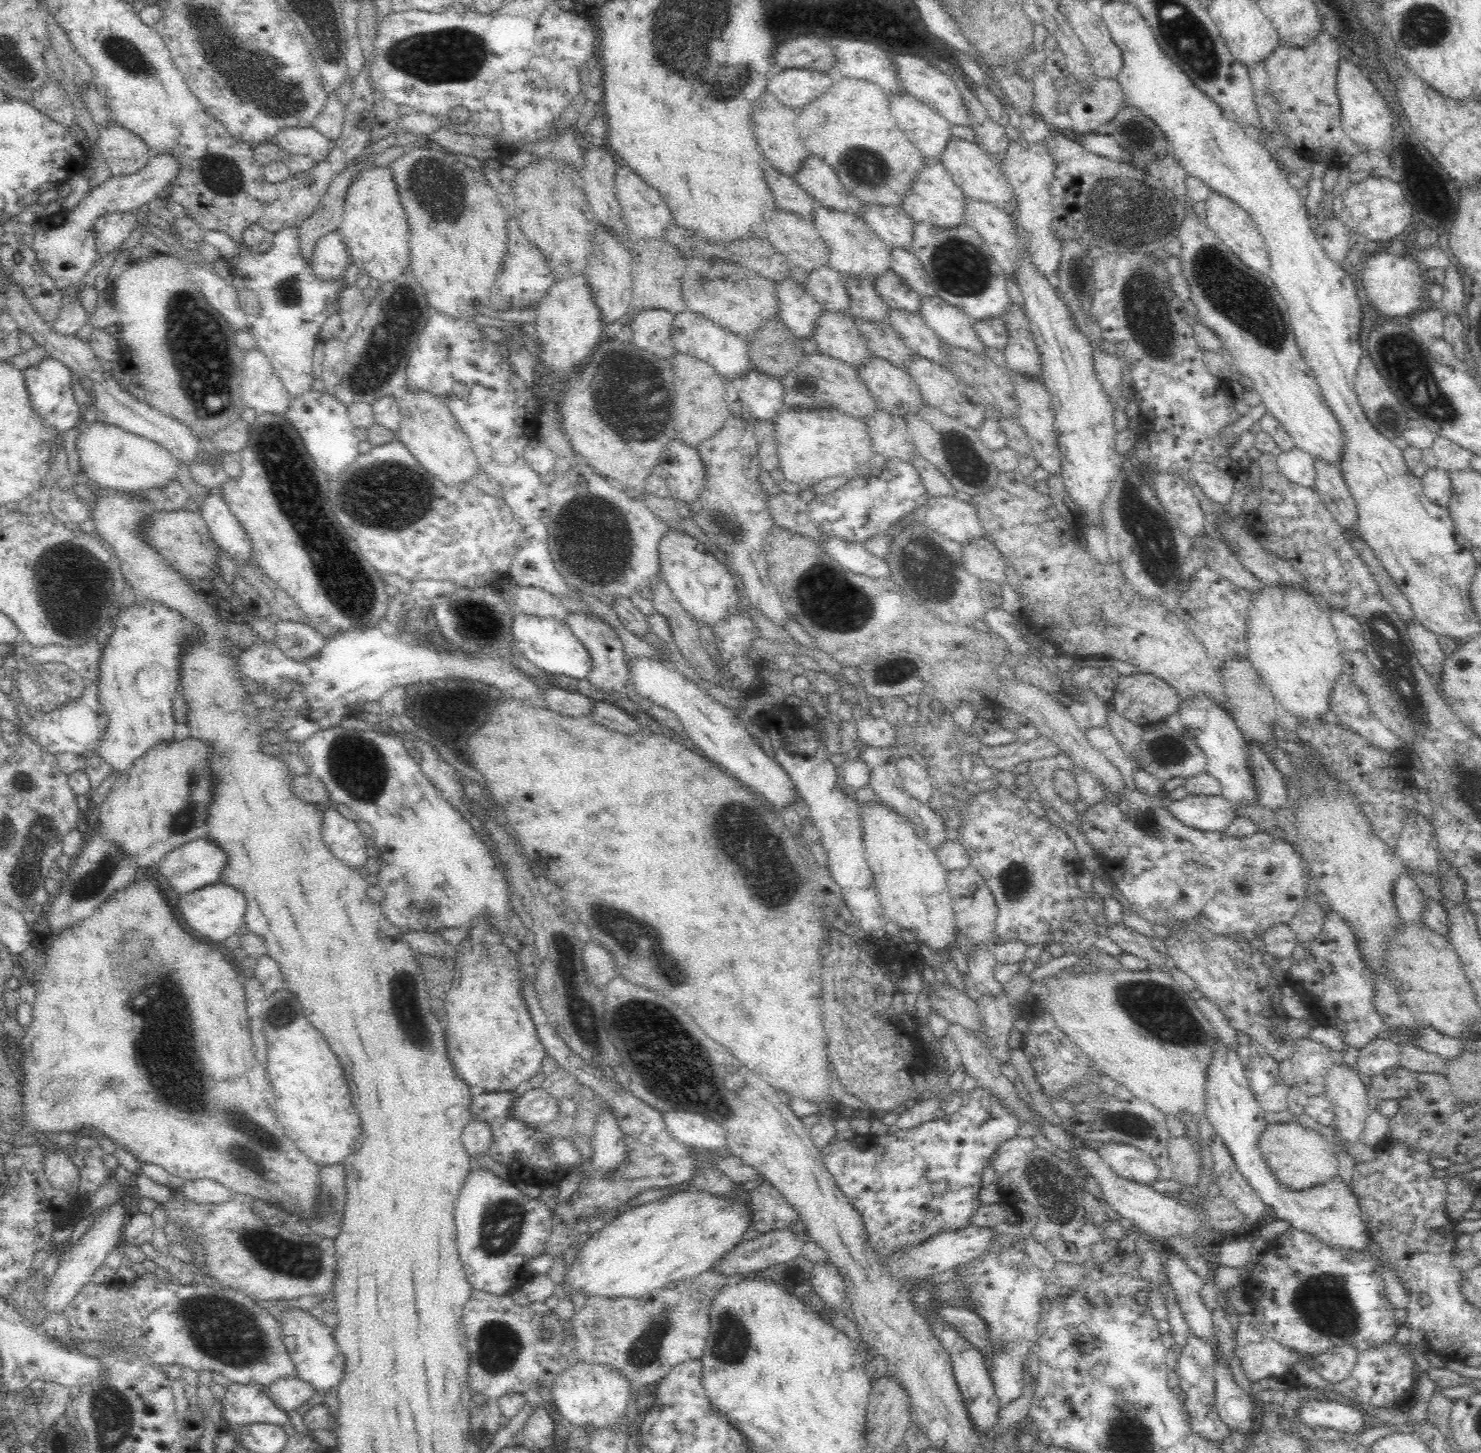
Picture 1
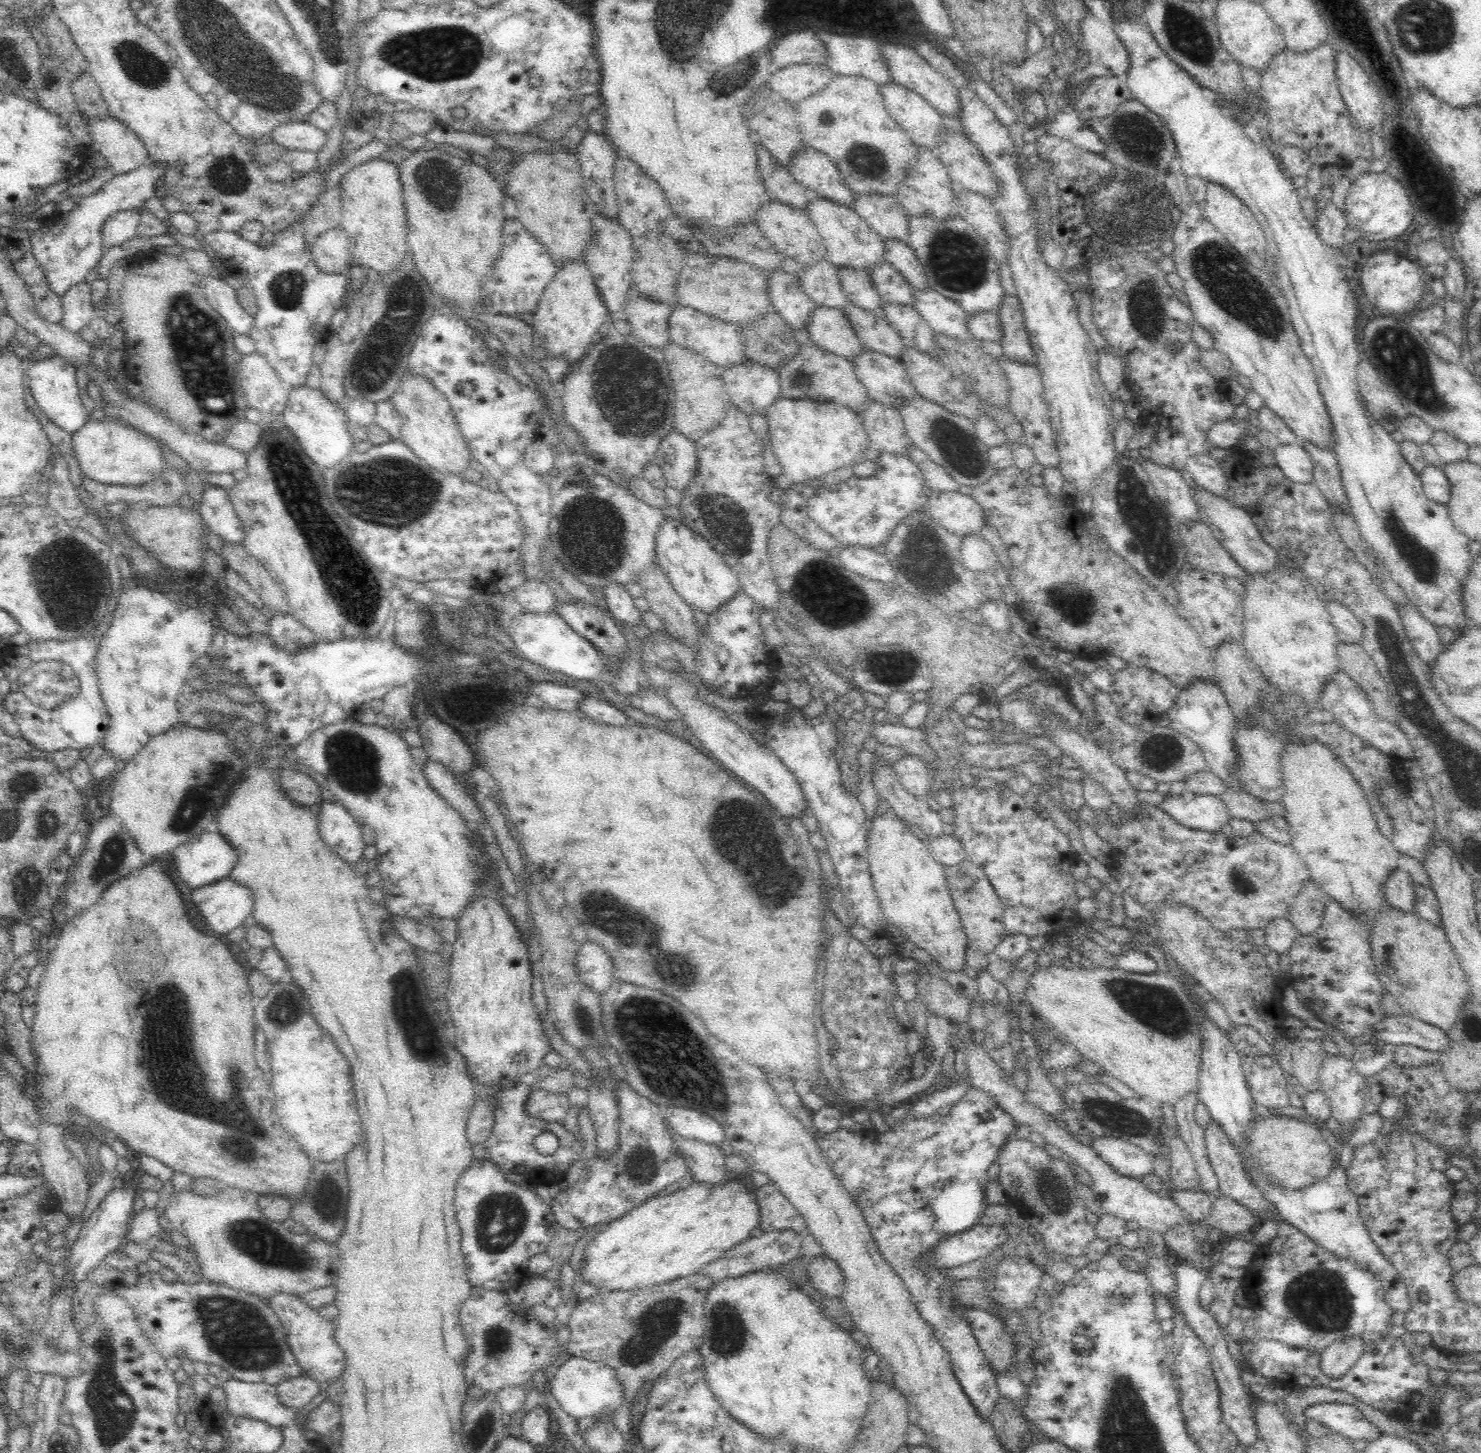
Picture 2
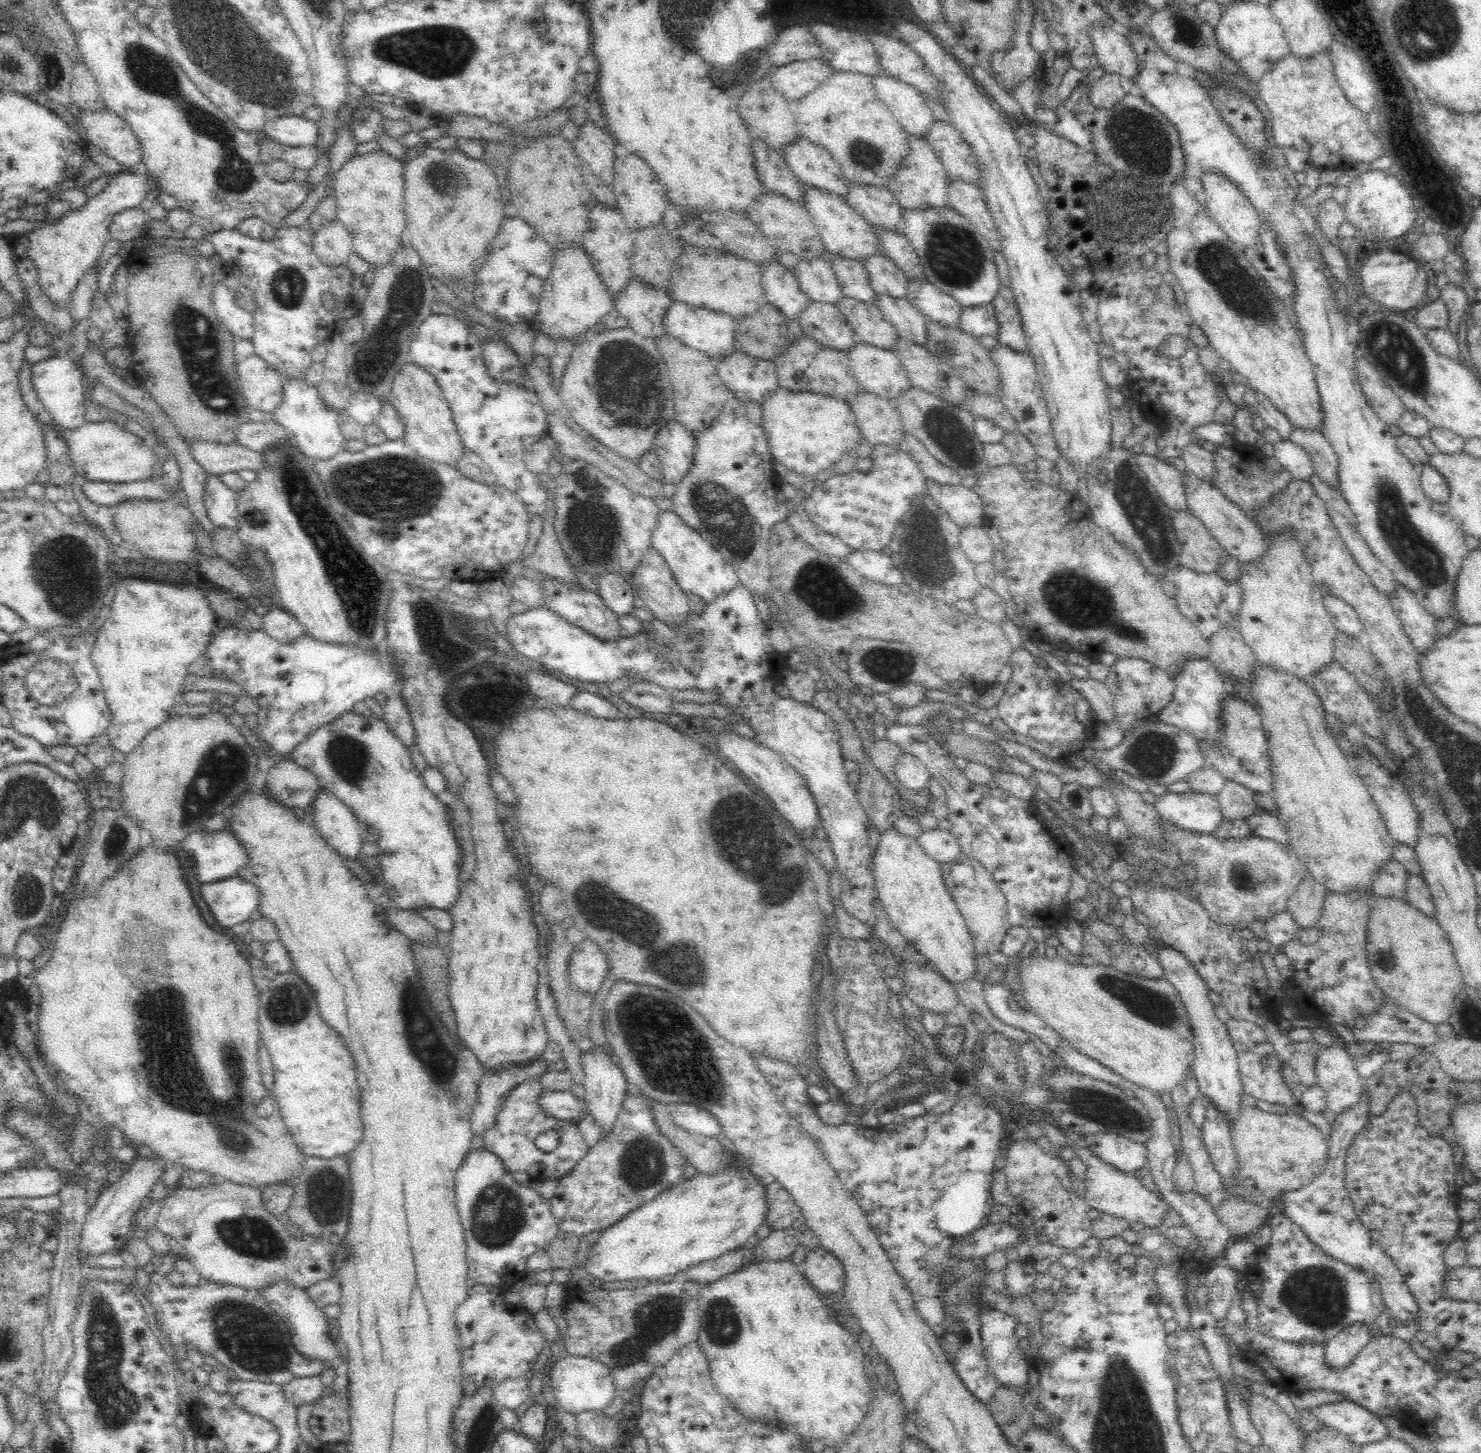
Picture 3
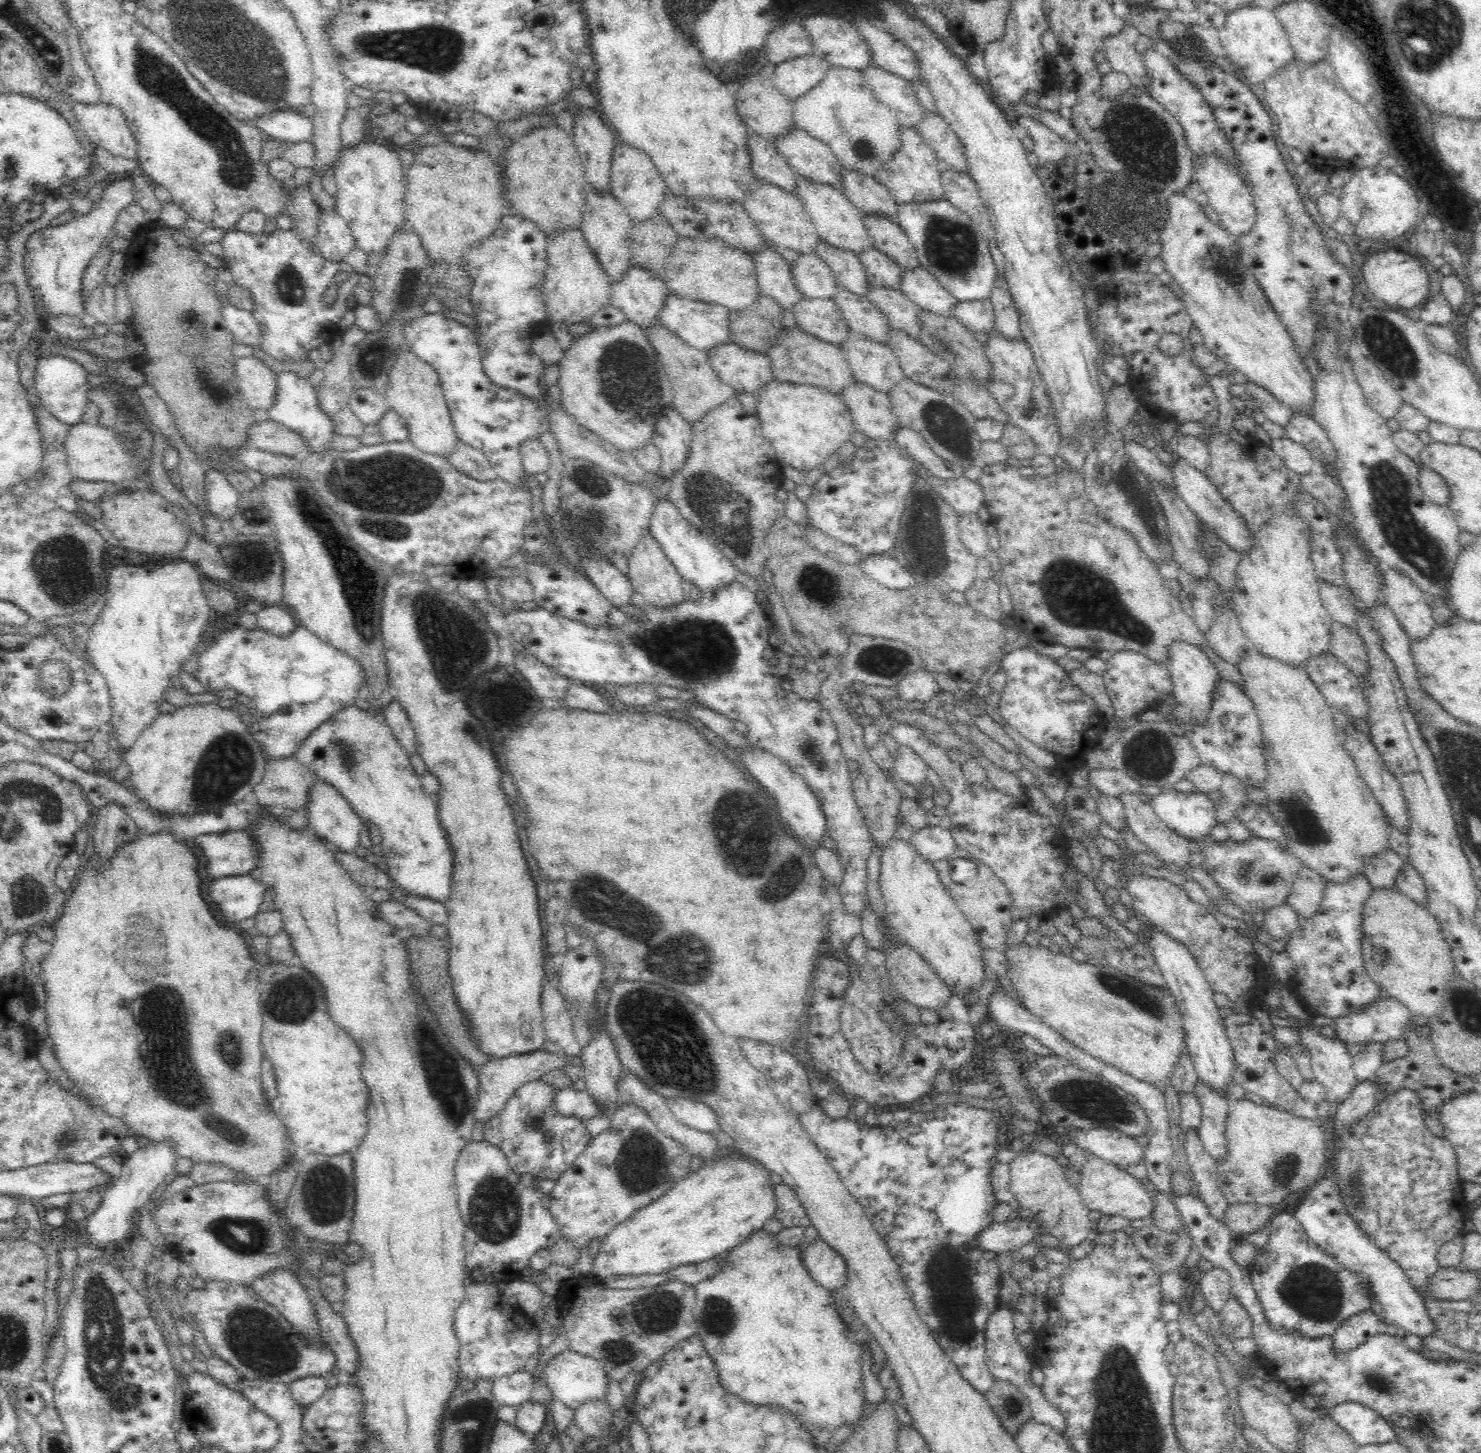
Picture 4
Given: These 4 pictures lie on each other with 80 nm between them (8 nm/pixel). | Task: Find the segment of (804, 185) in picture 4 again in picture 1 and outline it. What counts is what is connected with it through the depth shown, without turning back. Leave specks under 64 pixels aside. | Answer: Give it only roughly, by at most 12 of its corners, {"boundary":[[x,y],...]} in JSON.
{"boundary":[[816,207],[812,221],[844,276],[891,270],[891,248],[864,218]]}

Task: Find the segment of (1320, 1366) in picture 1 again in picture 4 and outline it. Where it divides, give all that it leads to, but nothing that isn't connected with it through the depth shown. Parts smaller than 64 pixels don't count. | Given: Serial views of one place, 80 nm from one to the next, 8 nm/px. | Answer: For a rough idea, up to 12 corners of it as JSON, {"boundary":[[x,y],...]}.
{"boundary":[[1373,1311],[1350,1317],[1332,1335],[1348,1354],[1384,1330]]}

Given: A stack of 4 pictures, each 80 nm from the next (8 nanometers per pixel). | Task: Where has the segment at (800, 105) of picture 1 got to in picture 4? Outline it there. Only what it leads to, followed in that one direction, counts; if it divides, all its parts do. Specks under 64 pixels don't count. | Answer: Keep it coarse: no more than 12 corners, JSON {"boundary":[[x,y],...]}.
{"boundary":[[815,55],[774,66],[774,86],[792,101],[814,88],[830,63]]}

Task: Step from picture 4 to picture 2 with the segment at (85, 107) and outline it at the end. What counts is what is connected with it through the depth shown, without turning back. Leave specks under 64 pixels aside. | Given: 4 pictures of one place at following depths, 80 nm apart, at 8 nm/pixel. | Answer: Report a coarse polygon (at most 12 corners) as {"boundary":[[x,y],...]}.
{"boundary":[[114,117],[90,119],[90,148],[117,174],[148,162],[146,145]]}

